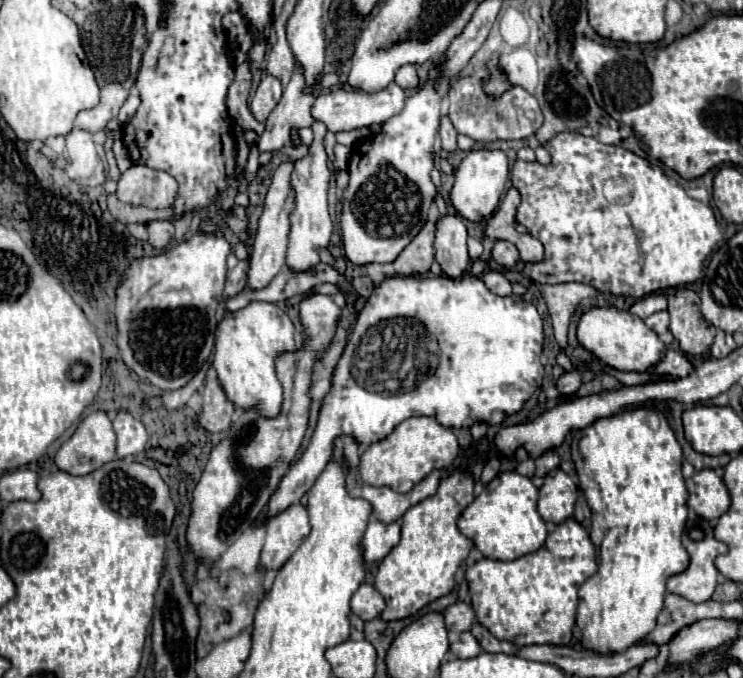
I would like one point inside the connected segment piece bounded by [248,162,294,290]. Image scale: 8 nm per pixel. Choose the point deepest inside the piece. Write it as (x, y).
(268, 256)

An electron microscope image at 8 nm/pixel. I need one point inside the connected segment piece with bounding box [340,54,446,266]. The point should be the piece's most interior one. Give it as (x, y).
(386, 203)

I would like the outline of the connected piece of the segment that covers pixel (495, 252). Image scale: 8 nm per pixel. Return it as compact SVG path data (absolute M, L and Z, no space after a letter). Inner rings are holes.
M506 240L496 242L496 246L492 248L492 258L504 268L514 268L520 262L518 248L512 242L506 242Z

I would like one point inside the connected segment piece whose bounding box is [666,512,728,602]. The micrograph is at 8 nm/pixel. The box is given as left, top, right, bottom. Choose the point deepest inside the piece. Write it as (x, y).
(698, 583)

